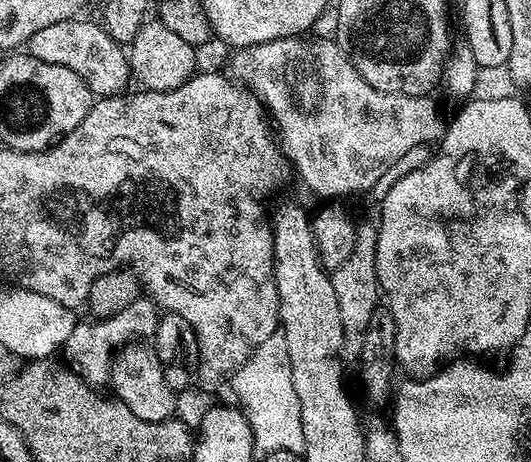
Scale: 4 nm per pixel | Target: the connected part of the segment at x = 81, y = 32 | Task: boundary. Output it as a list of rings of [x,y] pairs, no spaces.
[[[59,17],[52,25],[44,25],[40,33],[32,33],[24,47],[29,55],[48,65],[64,65],[64,69],[72,69],[72,73],[76,73],[76,77],[80,77],[96,97],[125,92],[126,82],[132,79],[123,44],[115,42],[104,26],[85,23],[82,17]]]

